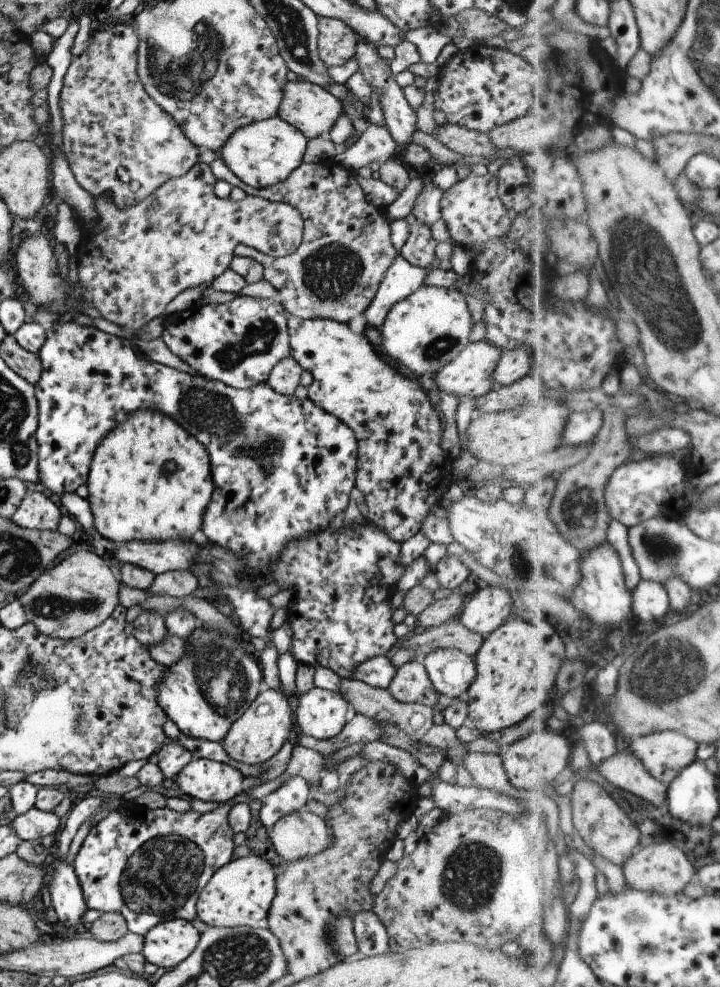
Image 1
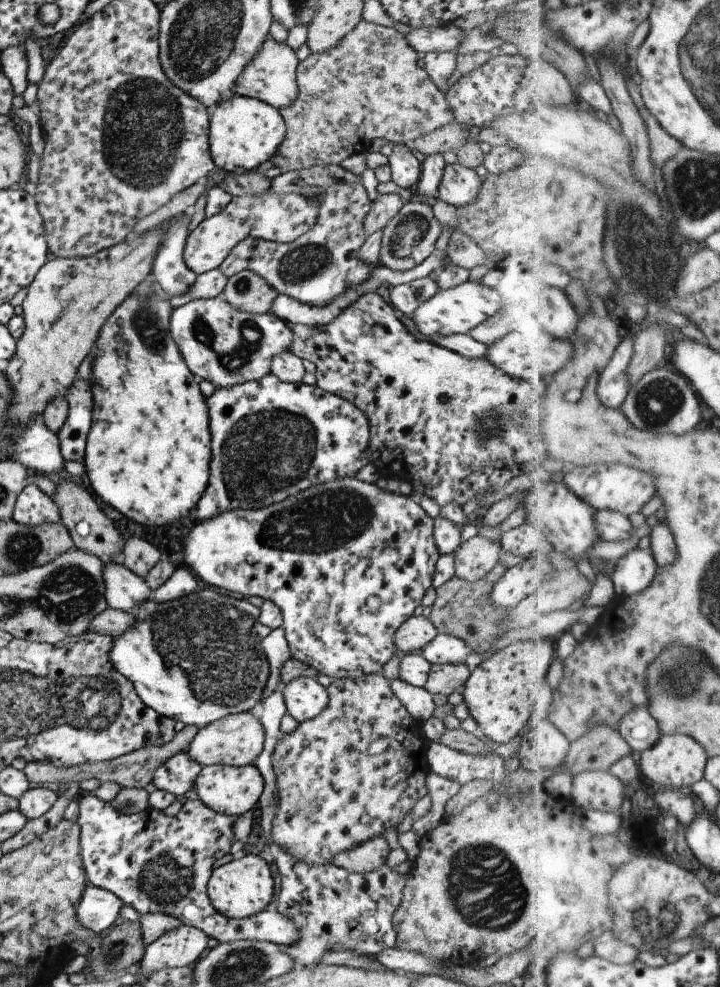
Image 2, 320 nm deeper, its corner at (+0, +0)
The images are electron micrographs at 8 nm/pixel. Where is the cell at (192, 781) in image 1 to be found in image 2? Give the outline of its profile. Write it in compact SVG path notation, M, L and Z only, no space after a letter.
M254 764L242 767L209 765L199 771L193 788L198 799L212 811L239 817L248 815L257 806L257 799L263 790L263 777Z

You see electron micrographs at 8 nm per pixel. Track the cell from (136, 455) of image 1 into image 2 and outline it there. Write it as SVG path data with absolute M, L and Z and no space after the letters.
M159 289L149 293L148 297L138 297L133 293L127 295L124 301L117 305L117 310L109 315L105 326L101 328L99 338L97 338L97 344L93 346L94 353L90 366L92 370L89 380L92 404L91 422L86 434L84 455L81 461L89 481L90 492L99 496L102 502L108 504L126 518L137 522L137 524L142 524L147 528L149 526L169 526L168 524L175 522L177 518L187 516L189 511L194 508L195 502L198 501L197 498L201 496L201 492L205 488L208 477L208 464L211 456L208 410L205 404L206 398L199 391L199 380L186 367L176 342L170 338L169 319L173 309L168 298Z

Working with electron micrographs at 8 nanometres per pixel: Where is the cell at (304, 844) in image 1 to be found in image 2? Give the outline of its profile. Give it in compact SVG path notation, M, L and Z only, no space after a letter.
M379 836L369 839L352 849L338 852L332 858L331 863L336 867L344 868L350 873L368 873L386 862L389 851L384 837Z

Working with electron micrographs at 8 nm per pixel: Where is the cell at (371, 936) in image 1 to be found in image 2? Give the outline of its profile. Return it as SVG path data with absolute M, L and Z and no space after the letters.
M281 849L274 850L273 855L281 882L271 907L282 917L289 919L296 930L294 943L277 946L288 954L294 966L309 968L319 965L324 953L343 950L353 951L358 955L375 956L383 949L394 946L396 936L392 927L392 914L402 900L405 876L399 875L386 863L371 872L359 874L347 872L332 863L319 866L305 865Z

